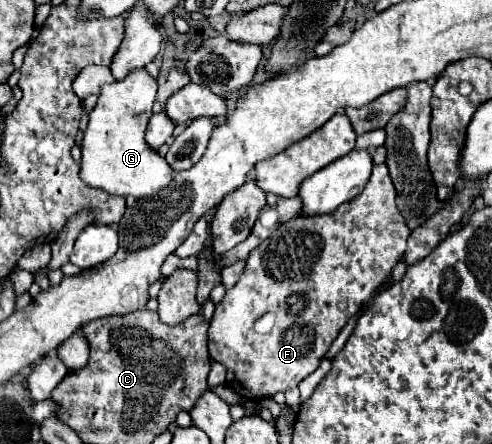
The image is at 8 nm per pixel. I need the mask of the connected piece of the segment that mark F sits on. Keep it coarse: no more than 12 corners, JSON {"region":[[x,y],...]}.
{"region":[[387,166],[289,220],[215,306],[239,396],[295,388],[411,234]]}

